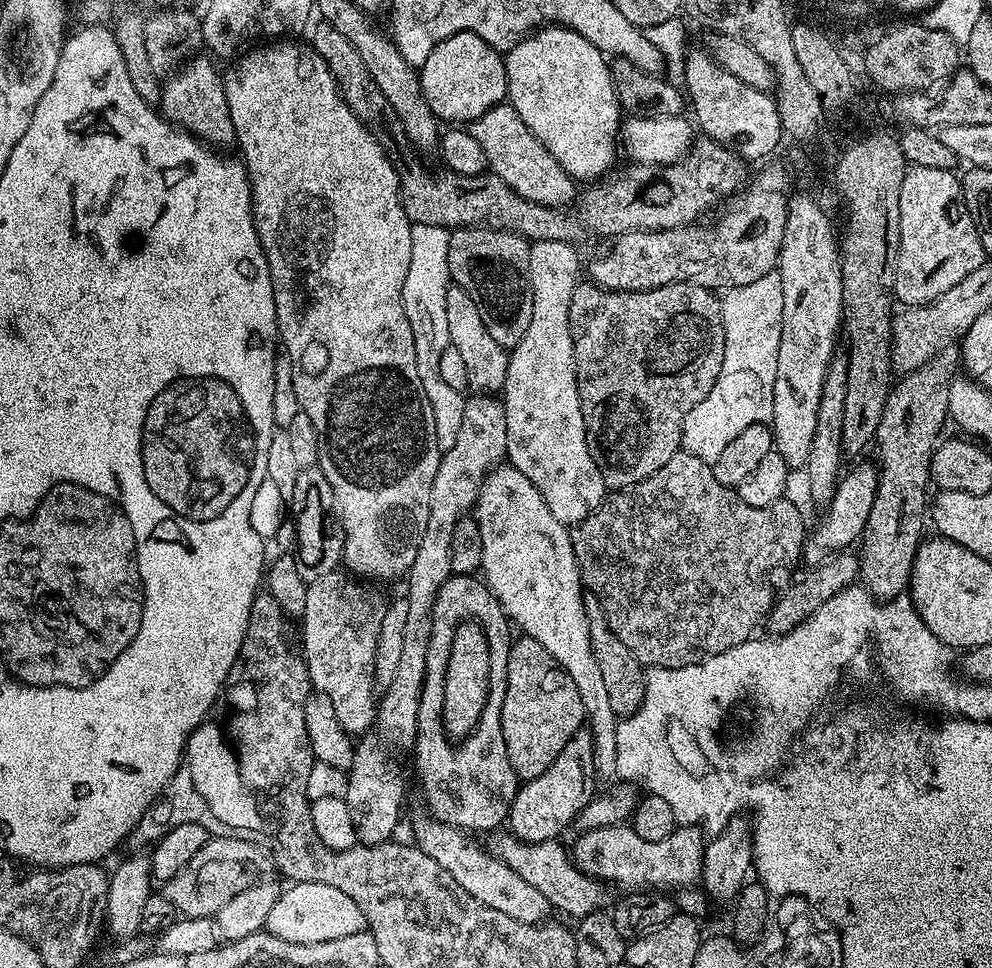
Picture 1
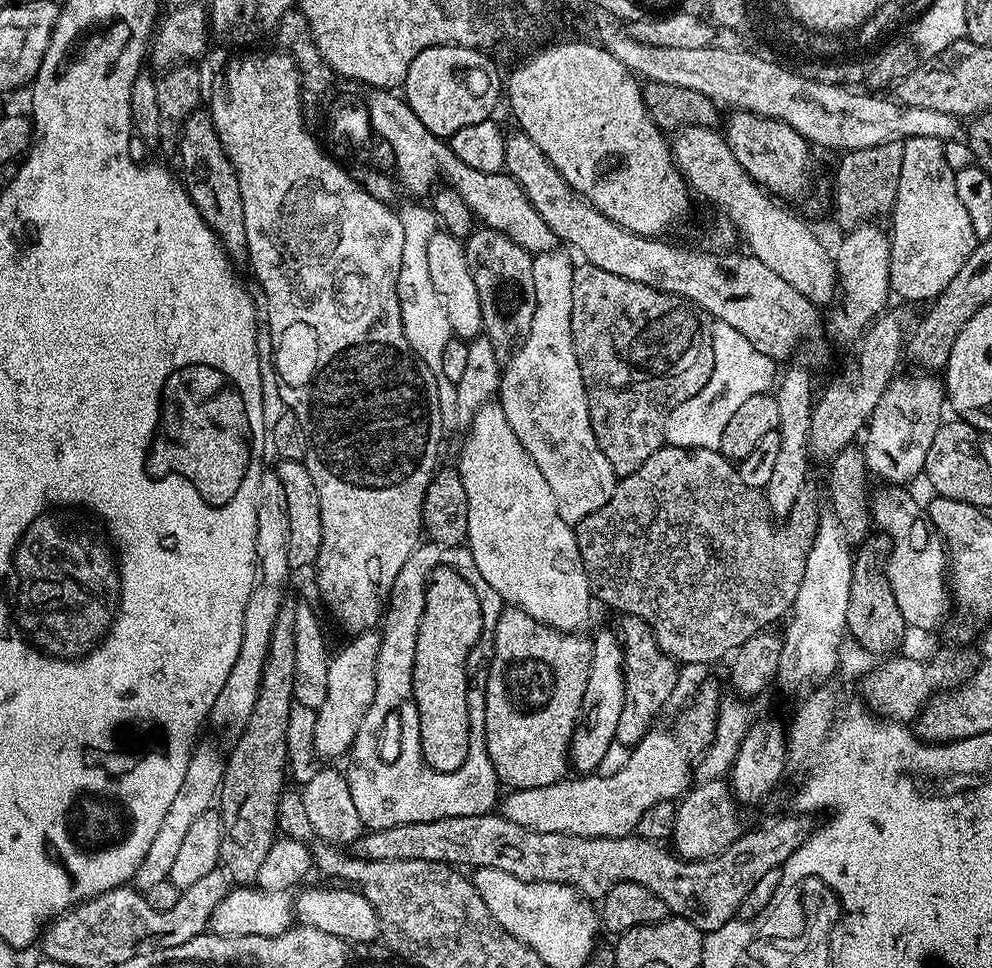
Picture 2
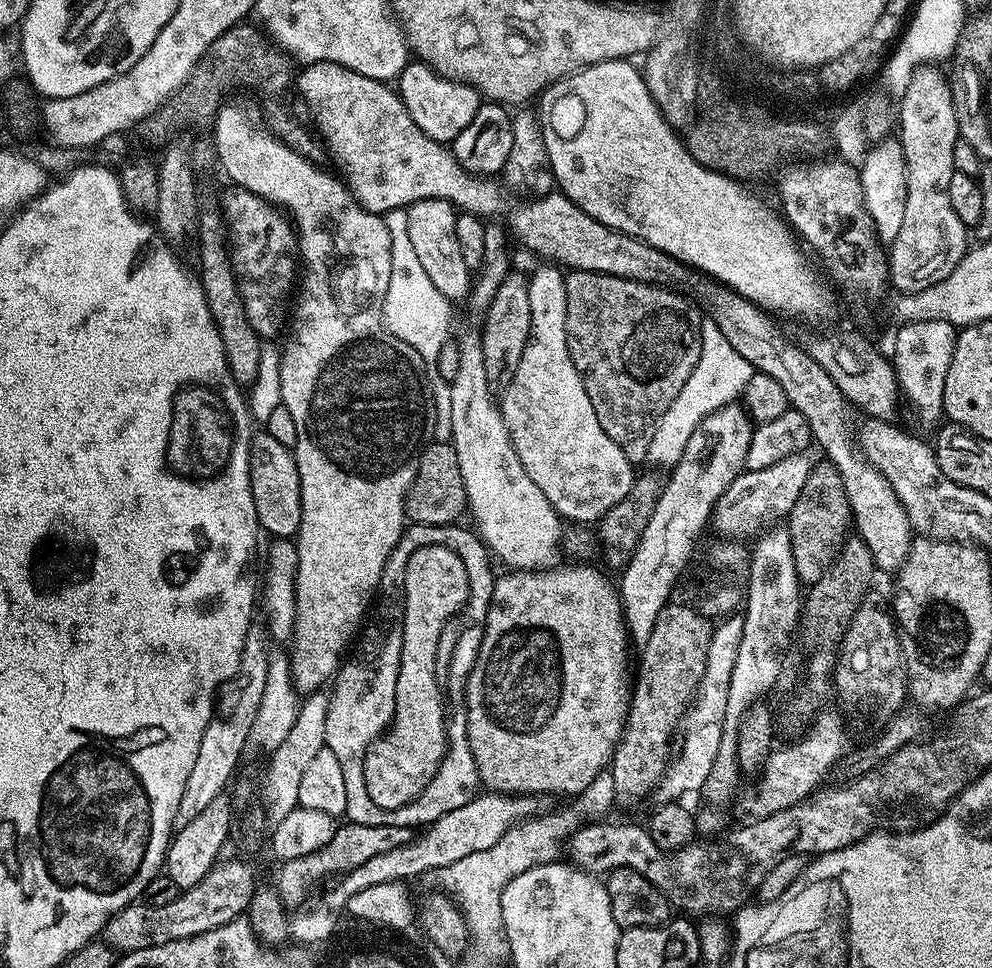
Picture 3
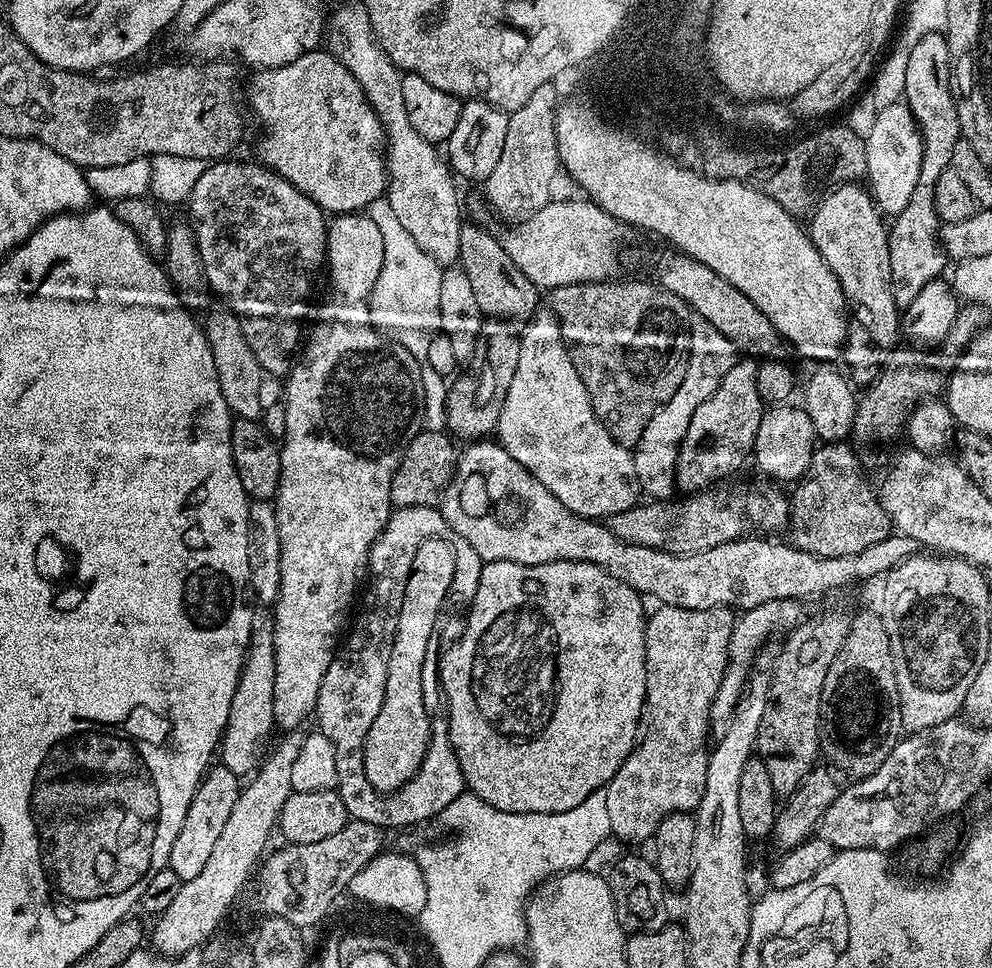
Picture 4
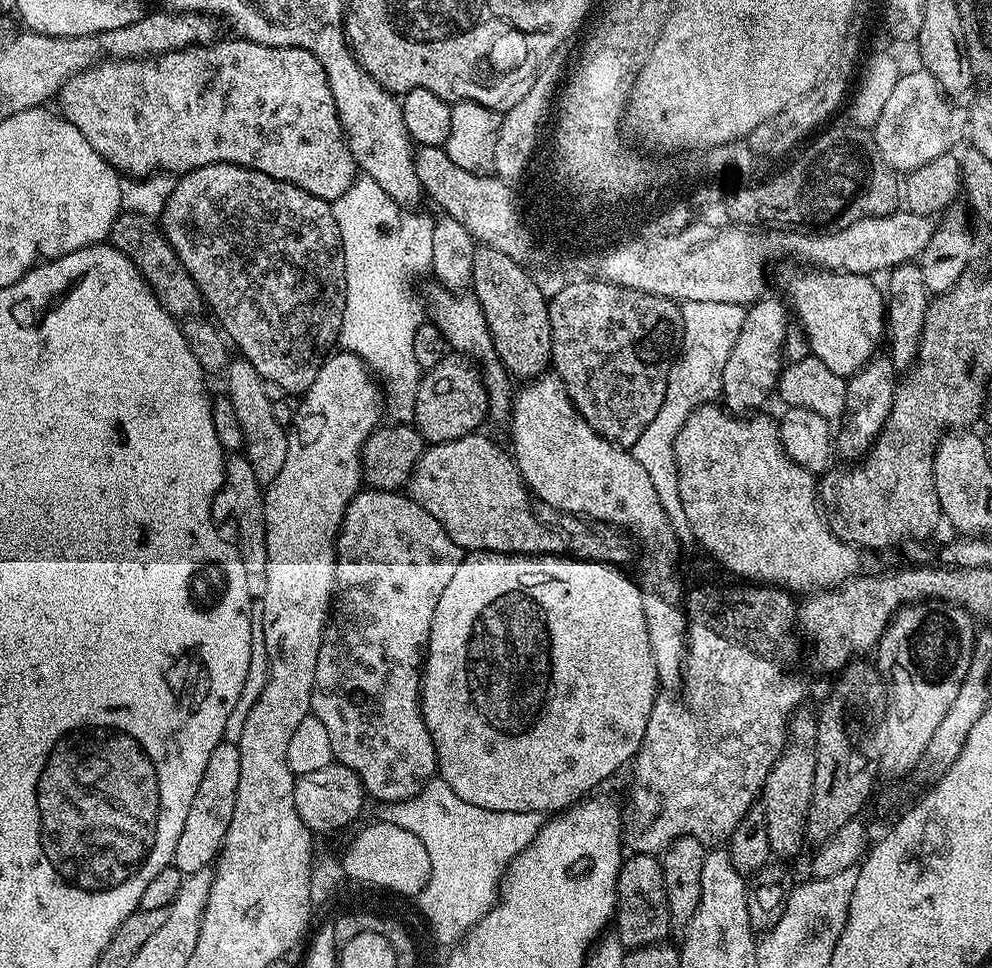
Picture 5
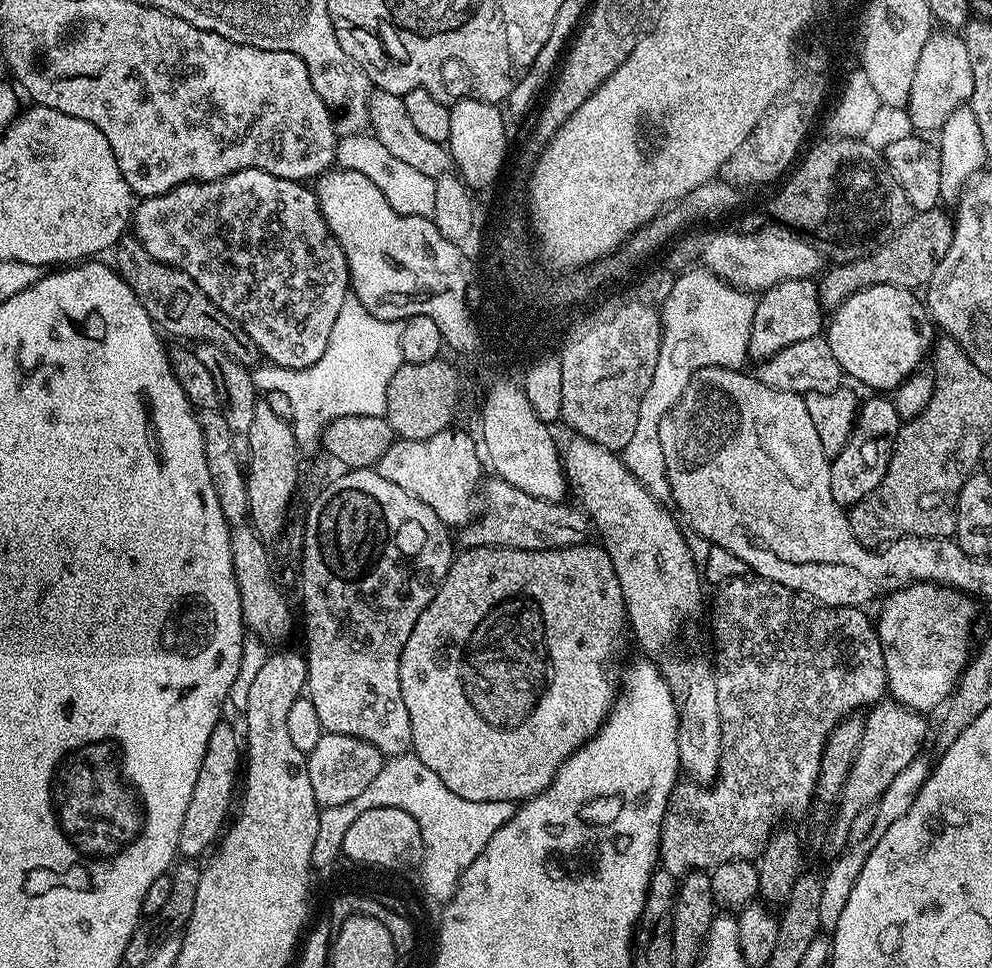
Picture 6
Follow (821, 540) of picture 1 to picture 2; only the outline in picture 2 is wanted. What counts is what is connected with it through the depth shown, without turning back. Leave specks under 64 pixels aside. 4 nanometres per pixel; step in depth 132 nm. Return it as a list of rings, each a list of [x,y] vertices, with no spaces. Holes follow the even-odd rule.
[[[932,374],[916,375],[920,376],[893,375],[889,379],[862,436],[869,473],[888,486],[911,485],[911,480],[923,473],[930,442],[934,442],[934,434],[938,434],[945,419],[946,393],[943,383]]]

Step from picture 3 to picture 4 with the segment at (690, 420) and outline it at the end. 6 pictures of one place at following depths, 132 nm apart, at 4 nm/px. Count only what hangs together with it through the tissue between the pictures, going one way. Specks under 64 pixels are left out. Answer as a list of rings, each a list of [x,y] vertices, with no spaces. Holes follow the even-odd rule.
[[[701,318],[692,322],[692,349],[686,366],[686,378],[682,378],[682,386],[674,390],[674,398],[666,402],[650,418],[646,430],[642,430],[642,438],[634,445],[632,461],[636,471],[636,482],[641,493],[645,497],[656,502],[664,502],[669,499],[671,492],[677,491],[676,487],[676,463],[680,454],[680,443],[690,426],[690,418],[694,418],[694,410],[718,390],[722,378],[734,366],[738,359],[738,349],[731,340],[727,340],[721,332],[716,330],[710,322]]]

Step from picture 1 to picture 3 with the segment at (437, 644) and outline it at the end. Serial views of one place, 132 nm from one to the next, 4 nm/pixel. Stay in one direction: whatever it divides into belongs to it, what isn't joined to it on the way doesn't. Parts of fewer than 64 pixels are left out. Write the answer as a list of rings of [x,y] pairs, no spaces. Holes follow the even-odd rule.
[[[459,523],[446,526],[412,524],[405,527],[404,537],[392,551],[382,570],[374,611],[363,625],[362,635],[351,649],[352,657],[350,652],[334,677],[336,686],[333,689],[331,687],[330,690],[324,747],[330,749],[342,766],[342,778],[346,785],[344,816],[351,823],[362,826],[406,826],[416,830],[419,829],[419,824],[421,826],[433,824],[435,820],[442,818],[442,814],[450,814],[450,810],[458,810],[458,806],[466,806],[466,802],[473,800],[481,791],[478,766],[474,762],[474,750],[470,750],[468,707],[464,701],[464,687],[468,685],[470,672],[474,670],[474,662],[482,646],[484,623],[488,617],[488,607],[492,597],[494,571],[492,572],[493,561],[484,541],[471,527],[468,527],[469,529],[460,527]],[[431,544],[441,544],[454,550],[454,554],[462,558],[468,575],[468,603],[446,626],[438,644],[438,674],[447,700],[448,753],[444,755],[442,766],[438,766],[438,774],[434,774],[426,790],[406,806],[395,808],[391,812],[370,802],[364,781],[364,759],[368,747],[391,724],[394,714],[394,690],[398,686],[398,662],[402,654],[406,562],[410,554],[414,554],[414,550]]]

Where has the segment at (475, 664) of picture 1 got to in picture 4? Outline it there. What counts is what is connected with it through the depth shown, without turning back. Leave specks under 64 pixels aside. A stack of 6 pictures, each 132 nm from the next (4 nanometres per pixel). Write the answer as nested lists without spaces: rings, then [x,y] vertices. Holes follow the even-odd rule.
[[[427,540],[426,542],[422,542],[422,546],[418,546],[418,554],[414,554],[414,562],[410,566],[410,574],[406,578],[406,594],[402,594],[402,610],[398,610],[398,626],[394,634],[394,646],[390,646],[390,662],[386,662],[386,690],[382,698],[382,706],[378,710],[378,718],[374,718],[374,722],[370,725],[370,730],[366,734],[364,753],[362,754],[366,778],[370,782],[370,786],[374,786],[374,790],[378,793],[387,794],[389,792],[397,792],[406,782],[410,782],[410,778],[414,778],[414,774],[422,766],[422,758],[426,758],[426,750],[432,737],[432,718],[429,716],[424,705],[424,683],[422,682],[422,674],[424,673],[424,663],[426,662],[426,650],[433,647],[434,644],[432,635],[436,629],[436,619],[440,612],[445,611],[448,593],[452,590],[455,569],[456,559],[454,558],[454,550],[444,540]]]

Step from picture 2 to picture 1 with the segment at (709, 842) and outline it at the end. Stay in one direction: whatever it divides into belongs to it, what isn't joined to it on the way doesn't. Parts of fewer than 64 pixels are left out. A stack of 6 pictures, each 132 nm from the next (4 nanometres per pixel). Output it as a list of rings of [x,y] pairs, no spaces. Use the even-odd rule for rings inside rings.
[[[627,823],[607,824],[581,831],[576,845],[571,845],[570,855],[581,872],[609,885],[640,888],[636,890],[680,890],[700,880],[704,865],[704,844],[700,840],[700,832],[701,829],[696,826],[677,826],[659,842],[646,842],[646,838],[638,838]]]

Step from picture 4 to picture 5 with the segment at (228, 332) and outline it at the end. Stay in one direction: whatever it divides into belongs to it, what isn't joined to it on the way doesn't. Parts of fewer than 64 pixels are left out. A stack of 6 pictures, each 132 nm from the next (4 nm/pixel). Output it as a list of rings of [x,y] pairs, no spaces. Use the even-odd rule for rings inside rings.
[[[243,358],[229,359],[228,367],[222,373],[226,387],[226,395],[234,402],[234,411],[238,414],[238,422],[242,425],[244,435],[243,455],[248,457],[250,466],[254,466],[254,474],[261,485],[267,486],[271,480],[278,478],[278,470],[286,462],[286,446],[288,445],[288,428],[280,425],[276,417],[274,402],[266,398],[266,381]]]

